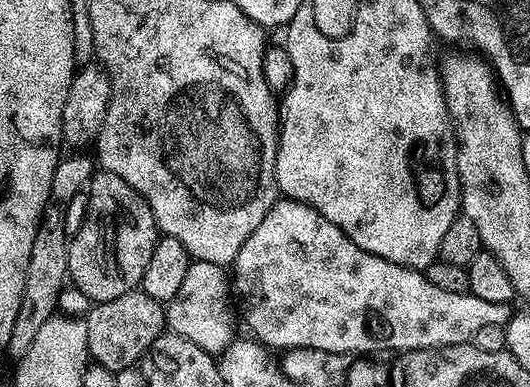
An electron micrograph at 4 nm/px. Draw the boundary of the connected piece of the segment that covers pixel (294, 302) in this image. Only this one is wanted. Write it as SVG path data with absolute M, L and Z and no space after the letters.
M286 198L276 199L269 214L265 214L265 218L261 218L257 230L253 230L253 234L249 234L249 238L245 238L241 250L237 250L237 258L233 265L233 296L236 301L239 299L237 308L241 313L242 323L244 320L248 330L251 331L248 333L260 344L266 344L272 350L312 348L313 350L358 354L357 352L383 352L386 348L396 348L396 353L402 354L415 352L418 348L444 348L474 341L477 330L481 330L481 326L504 326L513 315L511 304L485 302L482 298L472 296L470 292L449 294L446 290L433 286L433 282L429 282L429 278L422 271L394 264L385 258L377 258L377 254L369 254L365 250L361 250L361 246L357 246L357 242L353 242L342 230L333 226L333 222L329 222L329 218L325 218L307 204Z

